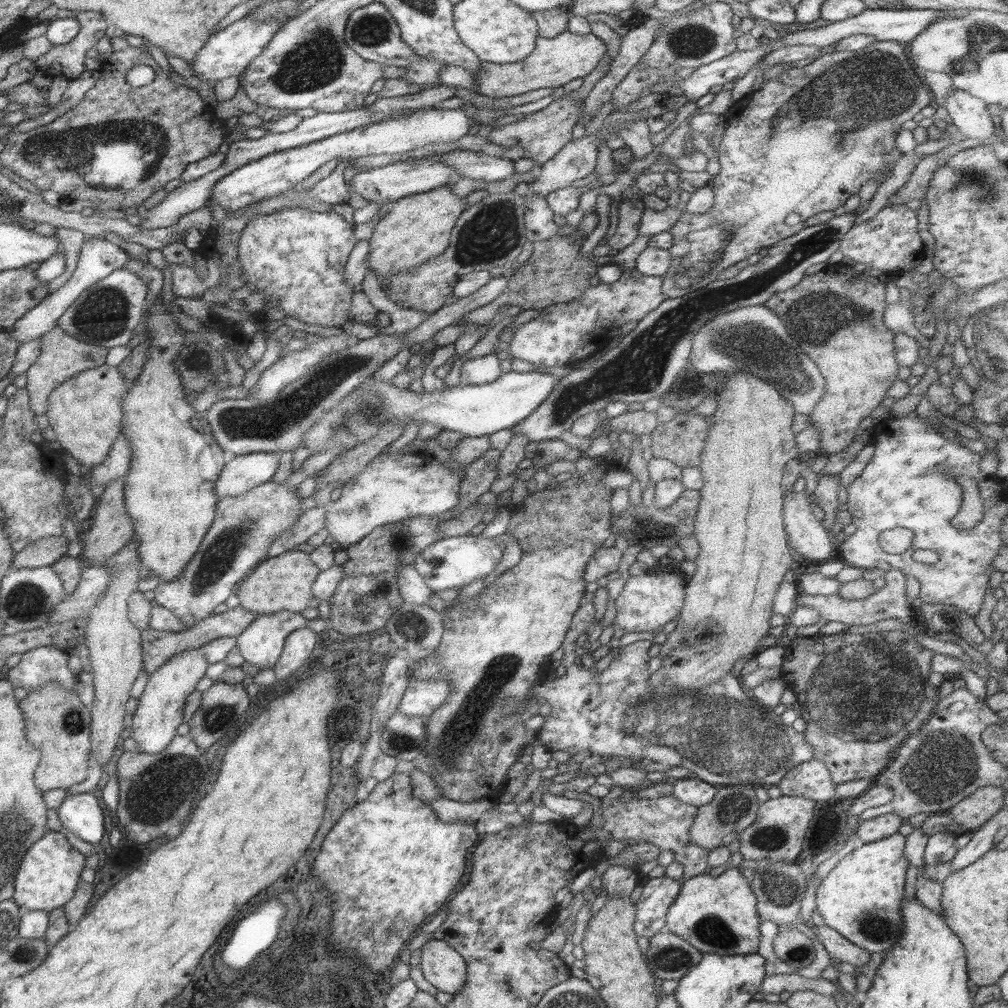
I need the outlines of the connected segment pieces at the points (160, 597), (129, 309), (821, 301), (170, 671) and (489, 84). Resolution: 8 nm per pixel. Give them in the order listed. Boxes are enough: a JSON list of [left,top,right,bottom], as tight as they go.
[[153,479,304,627],[57,268,147,350],[765,264,900,454],[130,649,208,754],[474,31,607,98]]

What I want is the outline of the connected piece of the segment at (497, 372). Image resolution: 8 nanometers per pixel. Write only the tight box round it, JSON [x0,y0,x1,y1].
[461,353,502,385]

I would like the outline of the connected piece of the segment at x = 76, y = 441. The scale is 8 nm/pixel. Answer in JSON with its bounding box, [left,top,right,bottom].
[45,363,133,467]

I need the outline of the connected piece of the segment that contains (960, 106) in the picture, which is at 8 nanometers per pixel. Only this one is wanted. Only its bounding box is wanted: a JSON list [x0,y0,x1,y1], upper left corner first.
[945,87,995,140]

